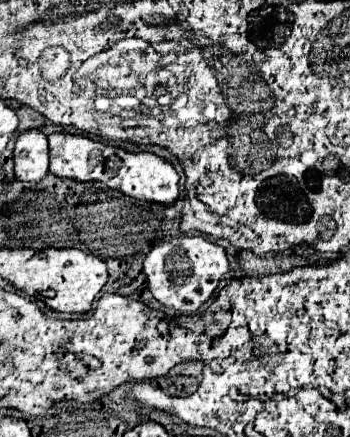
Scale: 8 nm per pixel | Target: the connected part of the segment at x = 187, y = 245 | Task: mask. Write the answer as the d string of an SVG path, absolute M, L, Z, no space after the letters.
M181 235L175 239L163 239L157 247L153 247L153 251L145 257L143 271L147 275L151 295L161 305L177 309L183 315L191 315L213 295L219 281L229 271L229 261L219 243L213 243L203 235Z

